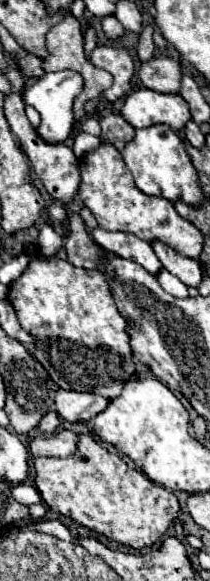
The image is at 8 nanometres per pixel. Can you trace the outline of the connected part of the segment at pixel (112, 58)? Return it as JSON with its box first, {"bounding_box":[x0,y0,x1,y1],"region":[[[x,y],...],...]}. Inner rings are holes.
{"bounding_box":[91,44,133,102],"region":[[[105,44],[97,46],[91,54],[91,64],[103,68],[113,74],[113,86],[103,94],[105,100],[117,102],[131,90],[131,76],[133,76],[133,58],[127,48],[121,44]]]}

